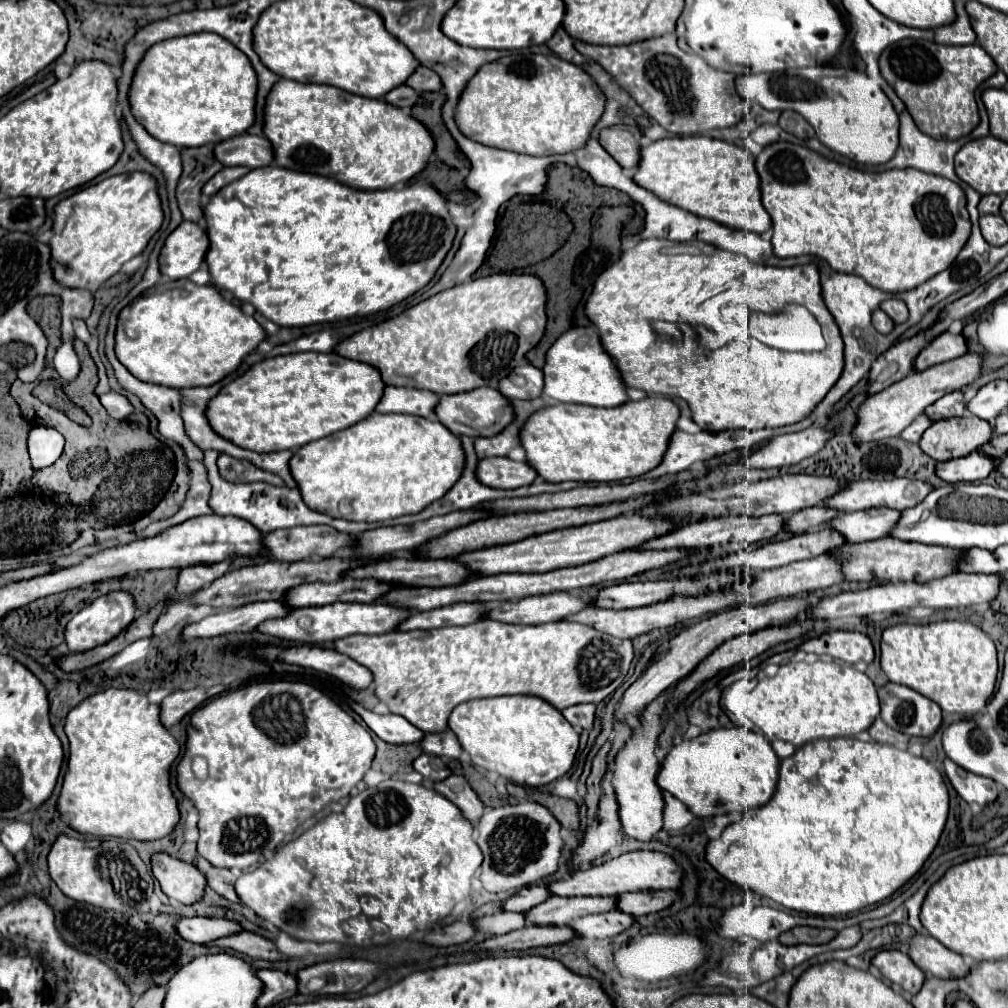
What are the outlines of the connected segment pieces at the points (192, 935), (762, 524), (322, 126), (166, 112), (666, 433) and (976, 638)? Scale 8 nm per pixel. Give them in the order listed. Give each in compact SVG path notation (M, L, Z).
M183 918L177 922L177 932L181 938L193 944L207 944L247 930L239 922L227 918Z
M771 514L771 516L761 516L761 518L749 518L749 516L727 516L719 520L701 520L695 524L681 526L677 530L671 530L663 536L655 536L647 540L647 544L641 544L635 550L673 550L673 548L683 548L683 550L697 550L697 548L709 548L715 544L727 544L727 542L761 542L777 536L783 530L783 516Z
M281 78L271 88L265 100L263 120L263 134L273 146L275 166L335 178L341 184L357 190L383 190L391 188L397 182L407 182L425 168L435 146L431 134L421 122L417 122L409 114L405 118L401 110L383 100L355 96L335 86L301 84L285 78Z
M201 32L153 44L139 62L139 68L135 68L135 80L131 80L129 104L135 120L145 124L151 136L155 136L165 144L187 148L187 146L217 144L237 134L243 134L255 120L255 94L257 94L257 76L247 56L219 34Z
M647 396L615 408L555 404L533 412L519 432L527 462L545 482L615 482L653 470L675 430L679 408L671 398Z
M943 620L931 624L895 624L881 636L881 670L889 682L899 682L931 698L943 712L975 715L987 706L997 680L993 640L975 624Z

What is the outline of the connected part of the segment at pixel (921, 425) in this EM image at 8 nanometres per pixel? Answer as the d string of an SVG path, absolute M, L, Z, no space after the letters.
M919 416L915 422L911 422L903 432L901 432L901 440L905 440L905 442L917 442L919 438L921 438L921 434L925 432L925 428L927 426L931 426L931 420L929 418L925 418L925 416Z

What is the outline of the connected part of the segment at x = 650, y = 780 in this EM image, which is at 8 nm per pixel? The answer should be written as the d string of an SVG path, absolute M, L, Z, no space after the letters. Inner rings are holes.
M673 688L663 690L663 694L651 700L651 704L643 710L643 716L639 716L639 728L633 728L631 738L615 756L611 788L615 792L615 798L619 800L619 818L623 824L623 832L643 842L651 840L653 834L663 828L663 798L661 788L655 782L655 776L659 772L659 760L655 758L653 750L657 748L657 738L663 730L663 712L671 696Z

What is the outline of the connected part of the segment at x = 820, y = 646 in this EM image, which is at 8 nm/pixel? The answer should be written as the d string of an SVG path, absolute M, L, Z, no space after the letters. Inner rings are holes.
M835 630L835 632L825 632L817 638L806 639L795 649L805 652L815 652L815 654L827 654L831 658L839 658L847 664L857 664L857 662L871 662L875 652L873 644L867 635L861 632L851 632L851 630Z

